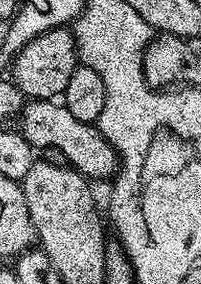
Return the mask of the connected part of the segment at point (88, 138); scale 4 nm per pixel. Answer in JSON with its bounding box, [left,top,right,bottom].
[17,98,117,180]

